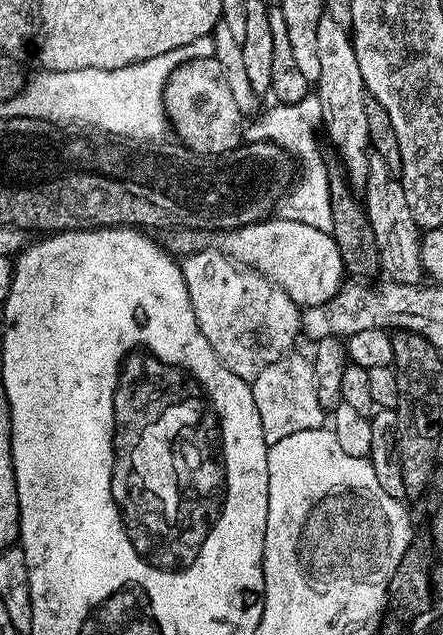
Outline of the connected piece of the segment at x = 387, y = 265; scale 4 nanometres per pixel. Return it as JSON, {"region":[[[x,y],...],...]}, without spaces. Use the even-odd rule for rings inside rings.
{"region":[[[372,153],[368,160],[368,180],[361,201],[376,240],[382,273],[387,273],[386,277],[392,282],[418,286],[425,278],[419,247],[421,228],[413,220],[413,212],[409,212],[409,200],[405,200],[402,181],[391,182],[391,178],[393,172],[387,167],[385,160],[381,160],[379,154]]]}

